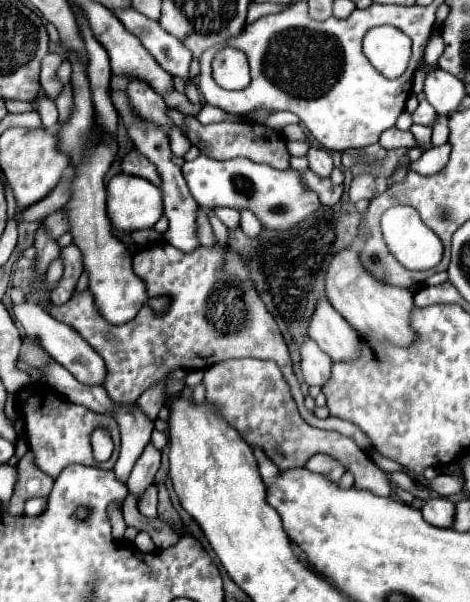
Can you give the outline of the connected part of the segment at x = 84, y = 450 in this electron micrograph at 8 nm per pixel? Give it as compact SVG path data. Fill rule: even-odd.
M40 382L30 384L26 390L18 392L18 402L22 406L22 416L24 416L24 430L28 438L28 446L34 454L34 464L48 476L58 478L62 468L70 464L84 464L84 466L94 466L105 470L112 470L114 458L118 456L120 450L120 434L118 434L118 424L110 414L94 414L92 410L84 408L82 404L74 404L70 400L62 400L62 396L50 392L48 388L40 388ZM96 426L110 428L112 440L114 442L114 454L108 462L96 462L90 446L90 434Z

